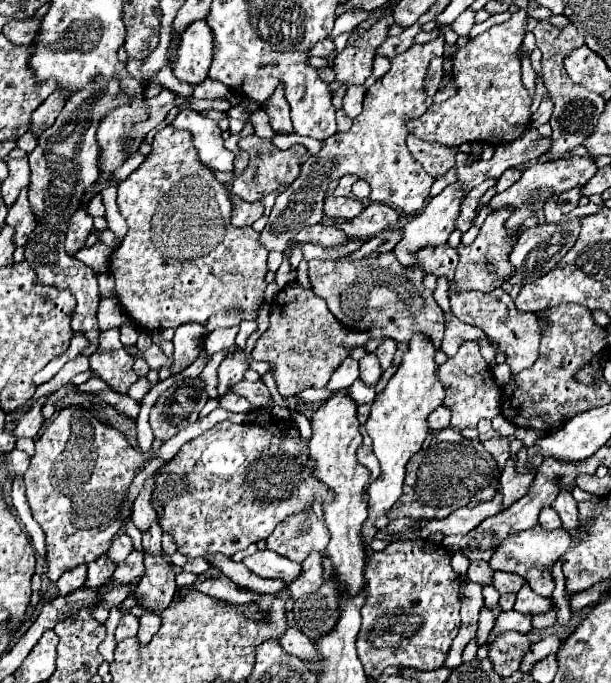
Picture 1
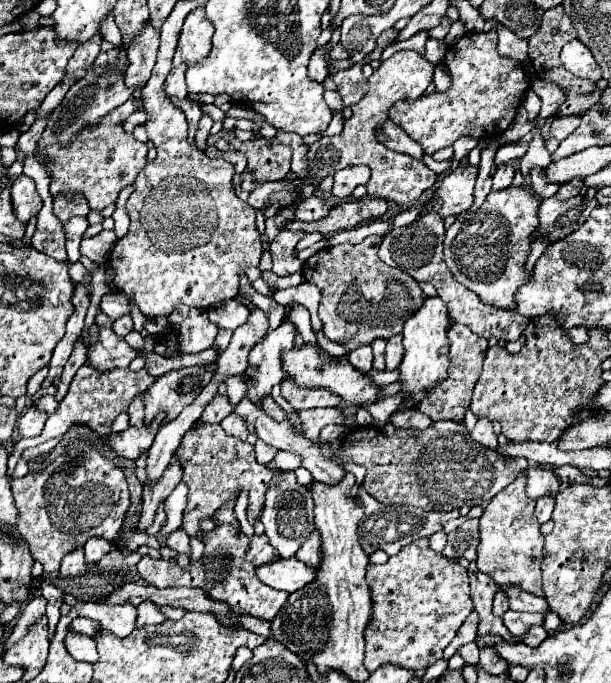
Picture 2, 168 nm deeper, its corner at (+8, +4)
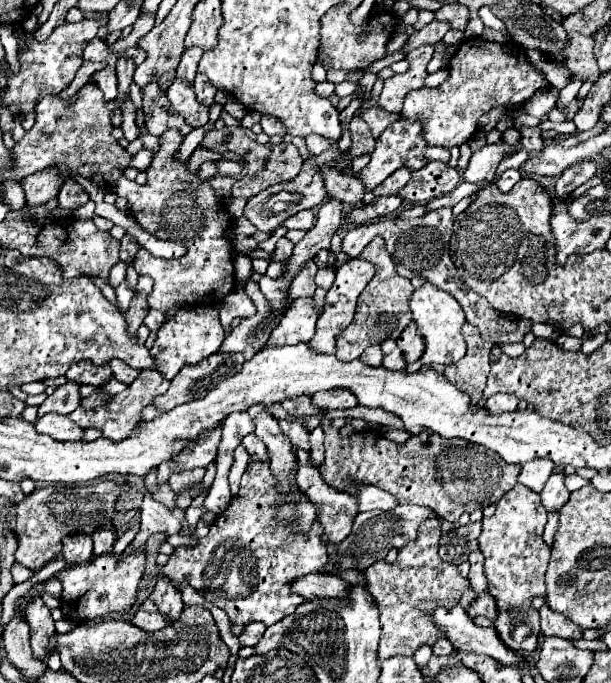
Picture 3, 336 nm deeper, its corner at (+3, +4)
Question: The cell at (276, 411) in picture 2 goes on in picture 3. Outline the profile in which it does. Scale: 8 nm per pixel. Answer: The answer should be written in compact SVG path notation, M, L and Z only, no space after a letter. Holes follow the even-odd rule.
M279 420L279 426L283 430L283 434L287 434L293 442L295 448L303 448L309 450L309 432L295 420Z

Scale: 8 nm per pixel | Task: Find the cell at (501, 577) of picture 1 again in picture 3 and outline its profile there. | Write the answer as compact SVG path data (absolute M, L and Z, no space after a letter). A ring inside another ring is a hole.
M543 604L539 608L539 616L541 616L541 632L545 636L581 638L581 628L575 626L573 622L569 622L569 618L565 618L563 614L557 614L557 612L549 610L547 604Z

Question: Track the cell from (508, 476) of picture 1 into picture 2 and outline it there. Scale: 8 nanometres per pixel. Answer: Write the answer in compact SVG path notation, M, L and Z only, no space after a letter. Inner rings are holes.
M524 474L504 488L492 502L488 502L480 516L480 544L478 544L478 570L488 574L500 590L508 586L520 586L520 590L534 596L542 596L540 562L544 556L544 536L540 534L540 522L534 516L536 500L526 496Z

